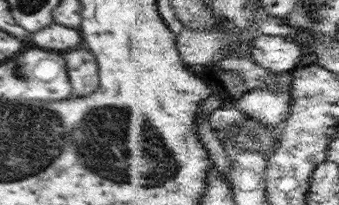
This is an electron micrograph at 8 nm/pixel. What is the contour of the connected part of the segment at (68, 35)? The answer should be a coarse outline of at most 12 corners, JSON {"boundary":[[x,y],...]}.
{"boundary":[[53,22],[32,35],[32,43],[50,51],[78,48],[77,28]]}

